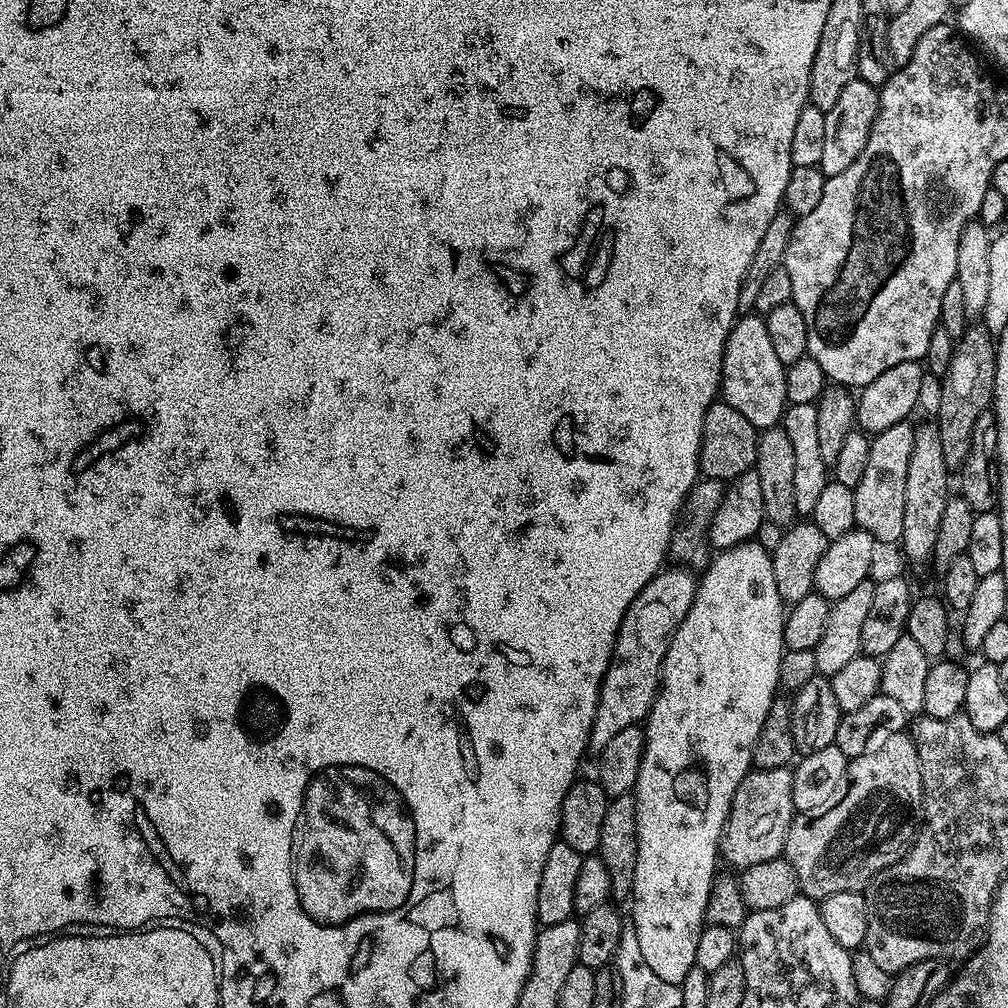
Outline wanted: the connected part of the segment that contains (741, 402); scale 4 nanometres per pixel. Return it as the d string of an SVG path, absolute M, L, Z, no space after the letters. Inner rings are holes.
M741 315L726 338L722 354L720 392L723 403L734 406L734 410L738 410L738 414L757 430L777 427L784 419L788 404L785 367L778 362L778 353L774 350L774 342L770 342L770 330L766 330L764 316Z

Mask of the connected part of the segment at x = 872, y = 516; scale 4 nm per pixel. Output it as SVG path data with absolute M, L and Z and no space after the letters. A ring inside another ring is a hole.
M905 422L890 426L890 430L882 430L871 437L870 462L866 462L866 471L862 474L862 482L854 490L855 527L866 530L881 545L896 544L902 534L902 514L906 510L906 466L910 466L910 450L914 450L914 434L916 428Z

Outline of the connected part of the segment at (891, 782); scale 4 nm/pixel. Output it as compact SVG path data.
M907 731L890 734L869 748L866 754L849 759L842 782L838 782L834 794L830 794L818 810L793 815L782 856L794 870L799 891L811 900L819 902L839 892L864 892L880 873L891 864L897 864L916 843L923 811L924 791L918 750Z

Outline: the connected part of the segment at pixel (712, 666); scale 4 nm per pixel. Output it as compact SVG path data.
M749 542L747 544L739 544L733 548L726 548L715 553L716 557L708 564L708 569L704 572L704 577L699 577L696 585L696 597L690 606L690 610L686 614L686 618L676 627L672 640L668 643L668 653L664 659L664 665L660 671L660 687L657 691L655 700L652 701L652 709L648 712L646 719L643 721L644 729L644 753L642 754L642 762L638 770L638 778L634 795L636 798L636 837L638 838L638 854L636 855L636 865L634 866L634 874L632 875L632 891L630 893L630 905L632 904L632 920L630 916L631 927L636 929L638 934L638 947L642 949L642 954L646 958L646 962L650 965L650 970L654 970L654 974L658 974L658 978L662 978L662 982L670 982L671 984L680 985L686 978L686 974L690 974L690 970L696 967L696 955L698 954L698 938L702 934L702 930L706 927L704 915L708 909L708 898L712 893L712 880L718 874L716 868L716 860L720 856L720 839L724 837L724 827L728 821L730 814L730 806L732 805L732 795L738 790L738 782L742 782L742 778L753 767L752 751L756 745L758 734L762 730L762 722L766 722L766 714L770 710L772 701L777 699L778 689L780 688L780 679L778 678L778 666L782 662L785 654L784 647L784 618L786 615L786 605L783 598L778 594L778 585L774 583L774 566L772 565L772 553L769 549L763 548L758 542Z

